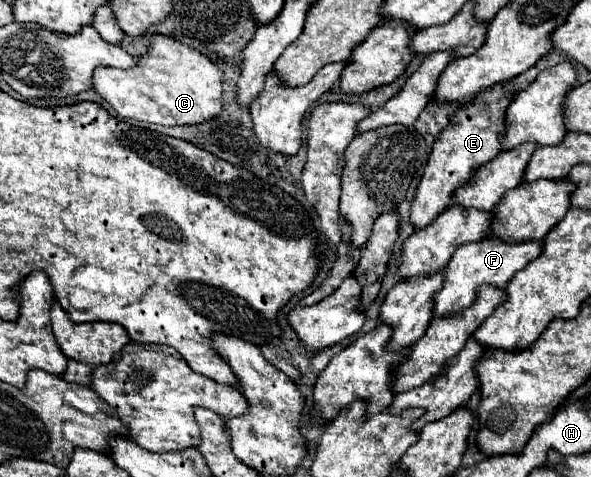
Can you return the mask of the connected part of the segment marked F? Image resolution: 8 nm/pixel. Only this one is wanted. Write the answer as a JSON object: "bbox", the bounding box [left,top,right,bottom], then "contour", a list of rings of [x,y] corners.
{"bbox":[434,238,542,316],"contour":[[[484,238],[482,242],[472,242],[472,244],[462,244],[454,256],[450,258],[446,266],[446,280],[440,292],[434,296],[434,316],[448,316],[454,312],[460,312],[462,308],[468,308],[476,300],[476,290],[480,284],[492,284],[496,288],[506,288],[510,278],[522,270],[530,260],[538,258],[542,252],[542,242],[518,242],[518,244],[508,244],[506,240],[494,240],[494,238]]]}

